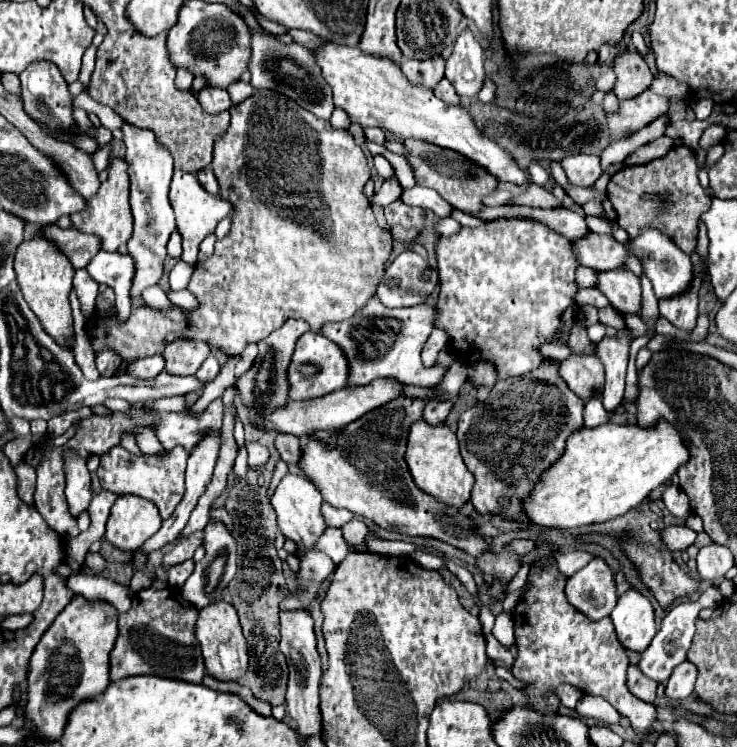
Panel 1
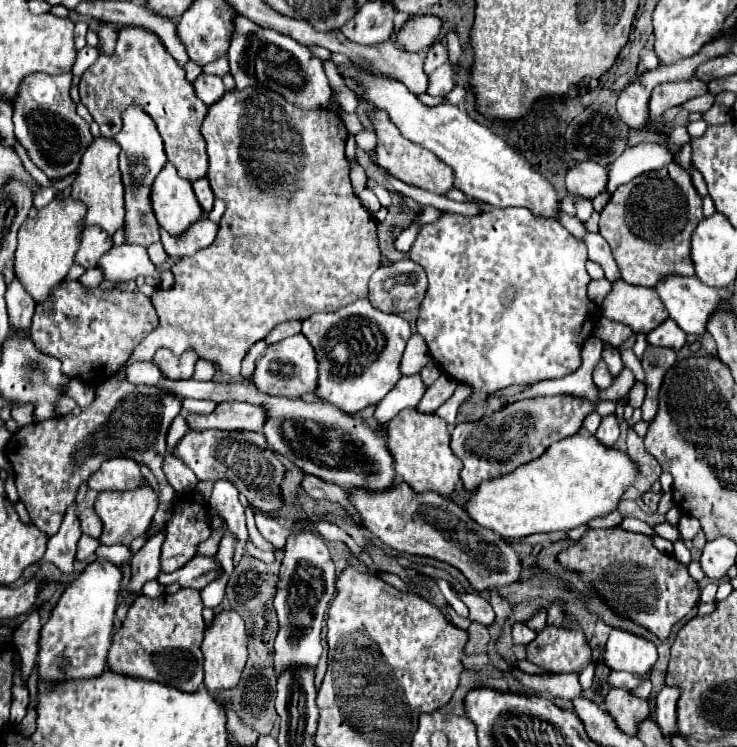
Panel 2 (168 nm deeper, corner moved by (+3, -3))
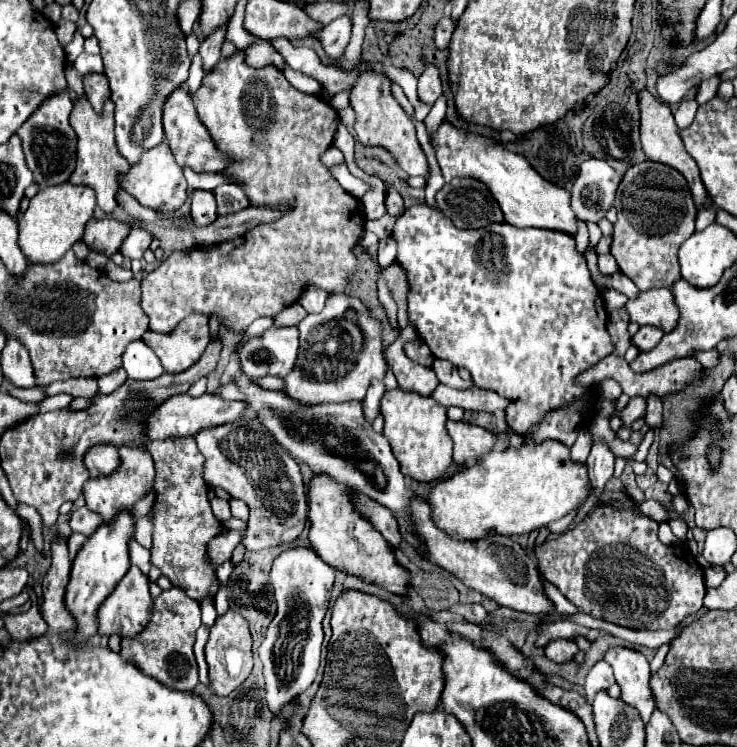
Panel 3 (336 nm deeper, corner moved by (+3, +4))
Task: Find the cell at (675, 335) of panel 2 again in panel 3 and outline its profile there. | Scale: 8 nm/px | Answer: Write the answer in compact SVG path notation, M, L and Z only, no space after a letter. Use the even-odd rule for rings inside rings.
M641 326L637 330L637 334L631 338L631 342L641 350L641 352L647 352L651 348L655 348L655 344L659 344L659 340L663 338L663 332L659 328L653 328L653 326Z

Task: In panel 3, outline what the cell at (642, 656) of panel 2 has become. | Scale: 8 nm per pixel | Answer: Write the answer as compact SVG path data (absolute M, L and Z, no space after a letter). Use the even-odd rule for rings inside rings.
M609 648L605 654L605 660L611 664L615 682L621 688L621 700L629 706L633 706L641 720L647 724L655 702L649 690L649 662L641 652L629 650L629 648Z

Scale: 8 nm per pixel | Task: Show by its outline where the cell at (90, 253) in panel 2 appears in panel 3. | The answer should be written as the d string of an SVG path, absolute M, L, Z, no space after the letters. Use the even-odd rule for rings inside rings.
M91 218L85 226L83 240L89 246L89 250L101 252L105 256L113 256L115 252L119 252L119 246L123 244L129 232L131 232L131 224L117 222L113 218L105 218L105 220Z

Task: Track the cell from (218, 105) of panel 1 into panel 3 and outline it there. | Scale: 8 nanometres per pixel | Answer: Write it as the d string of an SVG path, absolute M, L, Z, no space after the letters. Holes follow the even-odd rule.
M227 24L219 26L215 32L211 32L211 34L203 40L199 52L201 52L203 62L205 62L205 66L203 66L205 72L209 72L209 70L219 62L219 58L221 58L221 44L223 44L223 40L225 40L225 32L227 32Z

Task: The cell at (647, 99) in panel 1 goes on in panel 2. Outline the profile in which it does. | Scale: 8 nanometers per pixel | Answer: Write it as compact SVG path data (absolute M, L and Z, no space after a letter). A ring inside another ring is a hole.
M701 79L657 85L649 99L649 117L651 117L651 121L655 121L661 117L663 111L667 111L675 105L681 105L693 97L705 95L705 93L707 93L707 83Z

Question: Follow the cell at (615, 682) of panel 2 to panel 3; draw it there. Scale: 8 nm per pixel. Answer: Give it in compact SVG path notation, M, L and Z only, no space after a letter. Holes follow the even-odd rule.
M601 660L597 662L589 674L587 674L587 680L585 680L585 702L587 704L593 704L593 698L599 690L607 690L611 684L615 684L615 678L613 678L613 672L611 672L611 666Z

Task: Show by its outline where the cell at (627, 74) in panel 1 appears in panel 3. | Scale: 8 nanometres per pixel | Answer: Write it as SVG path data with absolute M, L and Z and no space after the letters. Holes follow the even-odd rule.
M643 90L639 94L639 108L641 108L641 144L643 144L643 150L645 150L647 158L653 160L653 162L661 162L661 164L667 164L667 166L679 170L685 176L685 180L689 182L689 188L693 192L693 200L695 200L697 208L701 208L705 204L707 192L705 192L705 186L703 186L703 182L699 178L697 162L689 156L683 142L679 140L679 128L677 128L677 124L673 120L673 114L671 114L669 106L665 106L657 98L653 98L647 90Z

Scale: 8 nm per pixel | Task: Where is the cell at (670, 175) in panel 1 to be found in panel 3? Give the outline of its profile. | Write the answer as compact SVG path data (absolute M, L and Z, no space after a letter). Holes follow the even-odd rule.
M645 160L625 172L615 196L615 208L619 220L613 230L611 254L619 270L631 278L639 290L673 288L673 284L681 280L677 248L695 232L697 208L691 200L687 180L673 168Z

